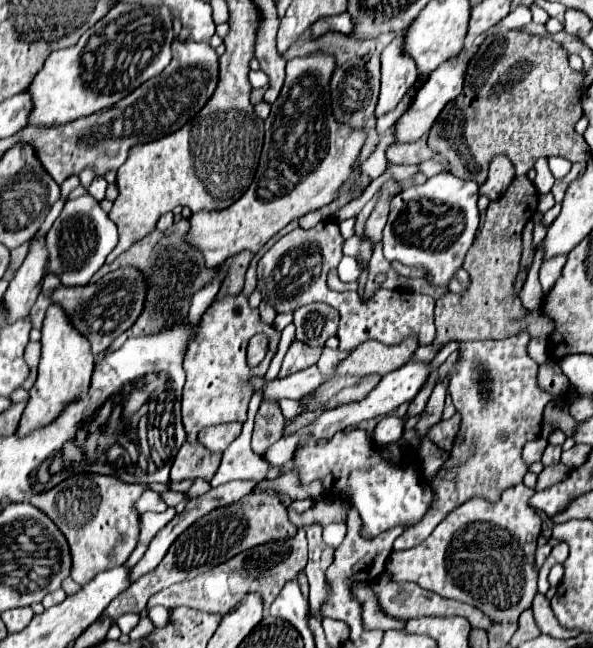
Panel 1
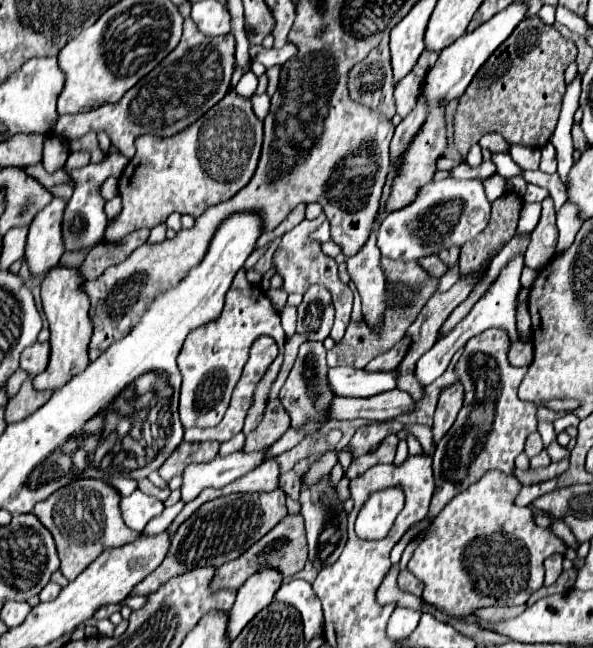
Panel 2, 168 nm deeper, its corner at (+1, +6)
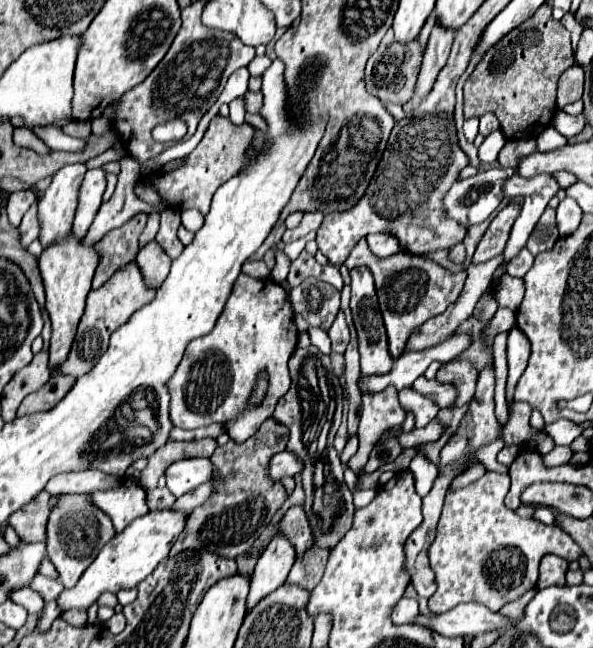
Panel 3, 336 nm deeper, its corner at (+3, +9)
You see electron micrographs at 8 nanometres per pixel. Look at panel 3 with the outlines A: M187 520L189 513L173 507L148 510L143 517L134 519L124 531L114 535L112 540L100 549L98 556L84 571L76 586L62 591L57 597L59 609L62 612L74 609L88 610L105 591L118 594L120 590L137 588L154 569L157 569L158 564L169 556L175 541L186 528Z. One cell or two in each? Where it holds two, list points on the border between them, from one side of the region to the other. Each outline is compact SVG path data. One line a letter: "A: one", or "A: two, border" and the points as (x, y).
A: one

